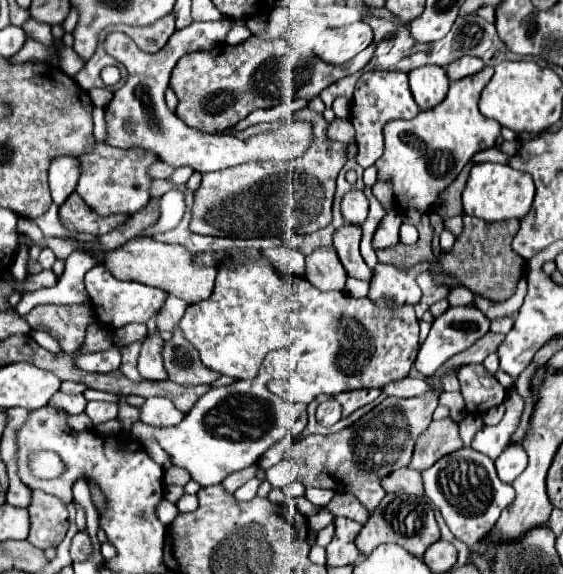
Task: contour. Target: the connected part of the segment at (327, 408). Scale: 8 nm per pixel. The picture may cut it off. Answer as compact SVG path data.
M322 401L316 411L316 419L322 427L332 427L336 421L340 421L340 413L342 407L338 401Z

